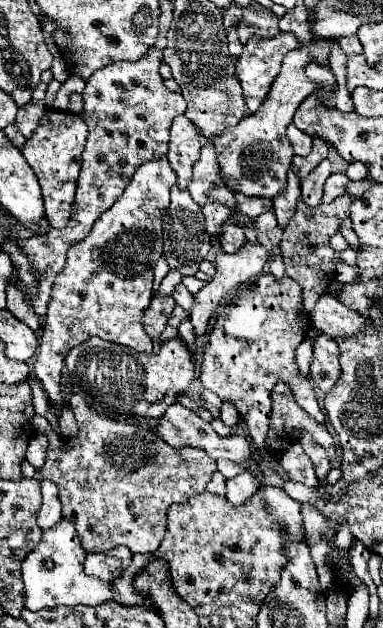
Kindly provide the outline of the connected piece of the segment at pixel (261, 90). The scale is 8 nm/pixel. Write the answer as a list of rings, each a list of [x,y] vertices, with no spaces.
[[[279,33],[277,37],[273,39],[261,39],[261,37],[251,37],[247,41],[247,45],[243,47],[243,53],[241,57],[237,59],[237,71],[235,75],[239,77],[241,81],[241,87],[243,87],[243,97],[247,101],[247,107],[251,113],[255,113],[259,109],[259,105],[265,101],[269,89],[271,89],[271,83],[275,81],[275,77],[279,75],[281,71],[281,61],[285,57],[285,53],[293,51],[301,47],[301,43],[297,41],[297,37],[293,37],[293,33]]]

